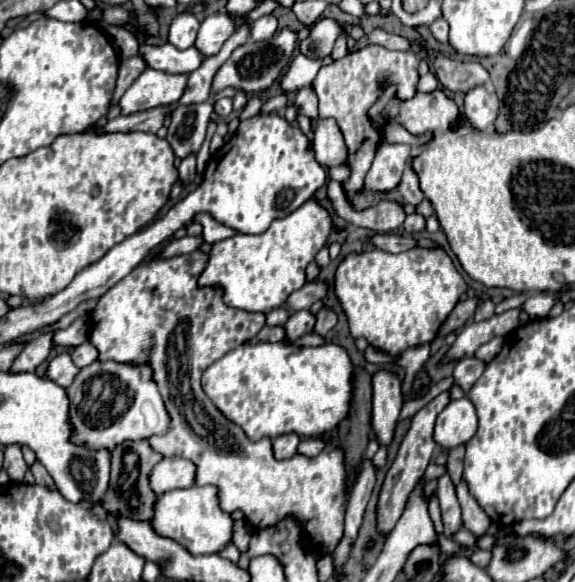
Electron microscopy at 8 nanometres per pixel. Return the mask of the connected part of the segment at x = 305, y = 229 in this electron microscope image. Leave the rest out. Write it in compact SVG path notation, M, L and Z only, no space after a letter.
M307 201L283 219L275 219L265 233L245 235L235 233L229 239L211 245L207 267L199 277L199 287L215 287L223 291L223 301L229 307L269 313L285 305L289 293L305 283L305 267L315 259L317 251L327 245L333 229L331 213L317 201Z

